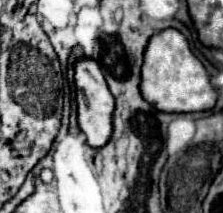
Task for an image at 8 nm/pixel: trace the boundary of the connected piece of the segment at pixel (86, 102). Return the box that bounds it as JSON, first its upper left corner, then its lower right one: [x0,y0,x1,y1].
[73,58,115,148]

